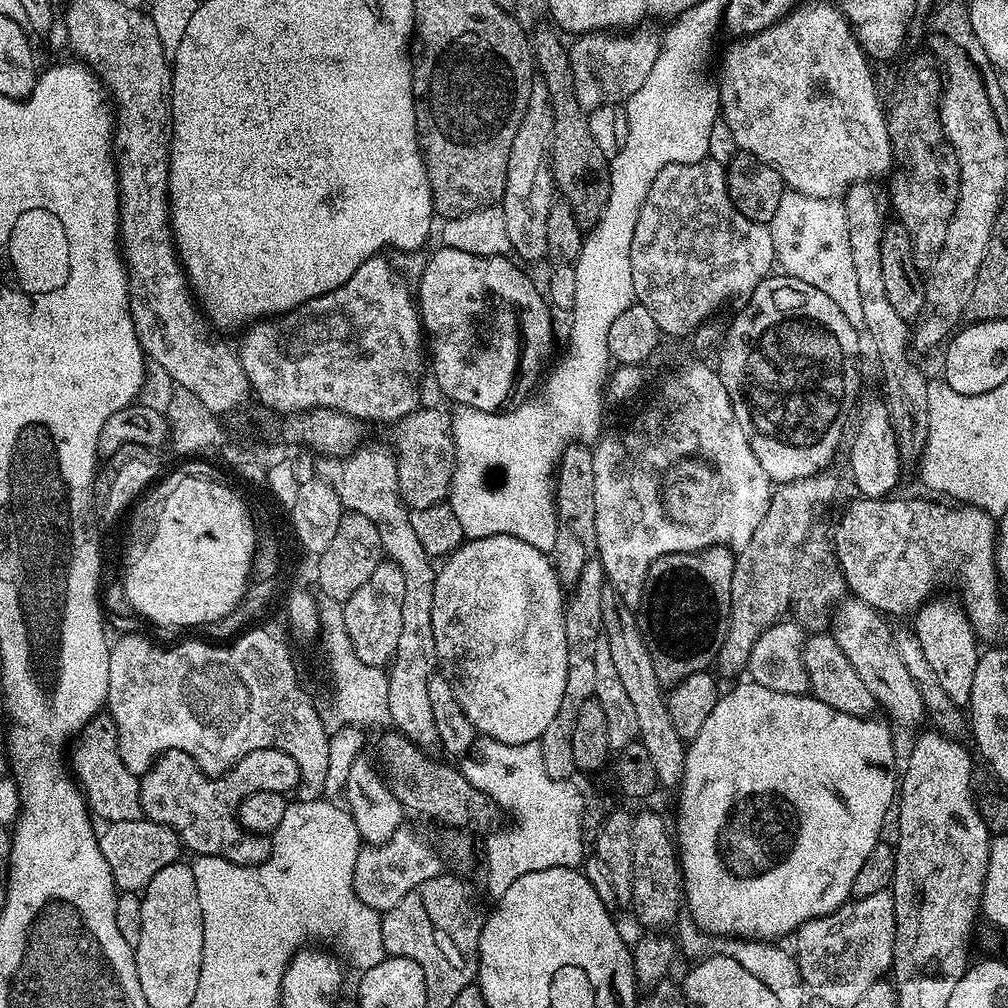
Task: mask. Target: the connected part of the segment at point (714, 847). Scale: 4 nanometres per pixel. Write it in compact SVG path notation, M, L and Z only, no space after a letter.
M751 682L740 684L723 693L710 718L702 730L687 745L684 754L684 778L678 785L680 805L676 808L674 820L674 840L678 845L678 859L682 869L682 896L686 908L692 911L691 921L705 933L720 938L759 938L765 942L776 942L779 936L791 937L807 920L816 920L820 916L845 907L852 896L854 878L862 862L866 862L870 850L881 839L884 819L888 811L893 811L898 796L898 780L892 777L892 732L877 718L851 716L846 712L830 707L826 702L817 700L811 694L795 696L778 694L766 686Z

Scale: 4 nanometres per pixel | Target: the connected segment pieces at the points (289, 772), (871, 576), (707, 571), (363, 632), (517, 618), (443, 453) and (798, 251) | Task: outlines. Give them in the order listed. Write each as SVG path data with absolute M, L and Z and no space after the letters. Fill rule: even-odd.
M171 748L169 752L161 752L146 771L139 777L140 782L140 806L143 815L149 820L156 820L160 824L170 826L180 836L180 843L185 849L188 848L196 856L217 856L226 858L235 864L241 864L251 868L254 864L260 864L268 859L272 853L271 839L263 836L255 836L253 832L245 832L238 822L236 811L240 803L250 794L258 790L274 790L275 792L291 793L295 784L301 783L300 767L290 754L286 754L277 748L263 748L246 754L231 770L216 775L205 772L196 760L190 755L177 748Z
M856 498L845 510L832 532L836 547L838 571L849 593L857 600L865 600L881 614L888 612L915 613L933 595L932 580L945 568L956 575L964 613L981 641L992 640L1000 632L1000 591L996 574L996 537L998 524L989 512L973 504L948 502L932 504L928 500L892 500L893 498Z
M713 546L699 552L671 552L650 566L636 621L662 686L713 667L732 612L730 582L735 565L733 549Z
M384 558L374 570L374 574L370 574L370 578L366 582L362 582L362 586L358 586L358 590L354 590L354 594L350 594L348 600L343 601L343 631L348 636L349 642L352 643L357 661L363 667L383 669L391 661L398 646L398 634L402 630L402 598L405 594L406 578L402 574L402 570L391 560Z
M506 534L487 536L477 540L468 540L460 545L451 556L439 565L436 581L434 582L434 606L432 607L432 637L436 647L436 655L441 661L453 660L456 663L456 680L451 686L456 692L458 706L470 718L481 737L488 737L500 743L522 744L539 741L540 735L550 726L554 714L558 714L558 706L562 706L562 694L566 690L566 626L564 625L564 606L566 592L559 578L556 577L556 566L552 563L549 553L530 546L530 542L522 542L522 538L514 538Z
M417 407L395 425L394 455L400 469L402 499L409 509L427 508L443 501L452 482L456 454L452 446L452 417L440 408Z
M785 190L768 229L774 242L776 264L784 267L781 269L787 275L810 282L810 286L822 290L822 294L846 314L846 322L858 330L863 329L862 294L858 291L854 257L850 254L850 226L843 203L839 199L827 200L808 192Z

